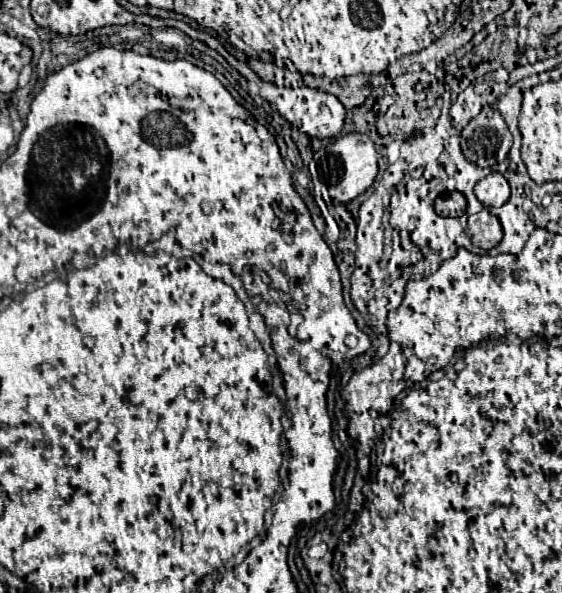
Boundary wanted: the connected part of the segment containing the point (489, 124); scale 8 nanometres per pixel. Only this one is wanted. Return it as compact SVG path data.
M484 107L464 129L460 147L464 157L478 167L502 163L512 147L512 135L496 107Z

